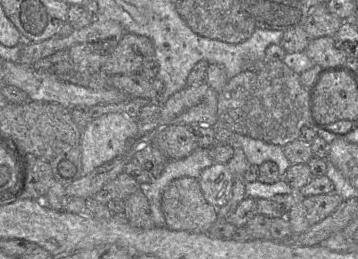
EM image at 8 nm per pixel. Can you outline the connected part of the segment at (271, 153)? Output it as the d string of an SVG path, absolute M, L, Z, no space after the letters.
M240 133L234 134L236 147L240 147L249 164L261 165L265 161L273 161L277 164L280 178L291 165L285 156L283 146L275 145Z

